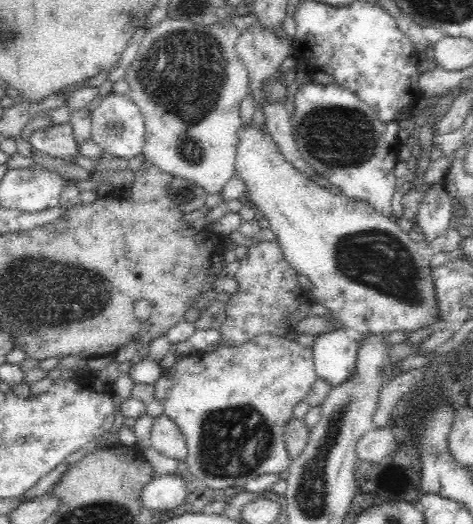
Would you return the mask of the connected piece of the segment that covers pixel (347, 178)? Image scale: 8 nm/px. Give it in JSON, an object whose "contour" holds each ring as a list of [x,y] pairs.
{"contour":[[[309,82],[298,86],[295,103],[290,108],[294,137],[300,153],[317,174],[326,178],[331,185],[341,189],[343,195],[369,203],[379,214],[391,217],[393,192],[400,184],[394,174],[399,152],[396,121],[383,122],[377,119],[374,110],[361,101],[349,89],[340,84],[314,84]]]}

